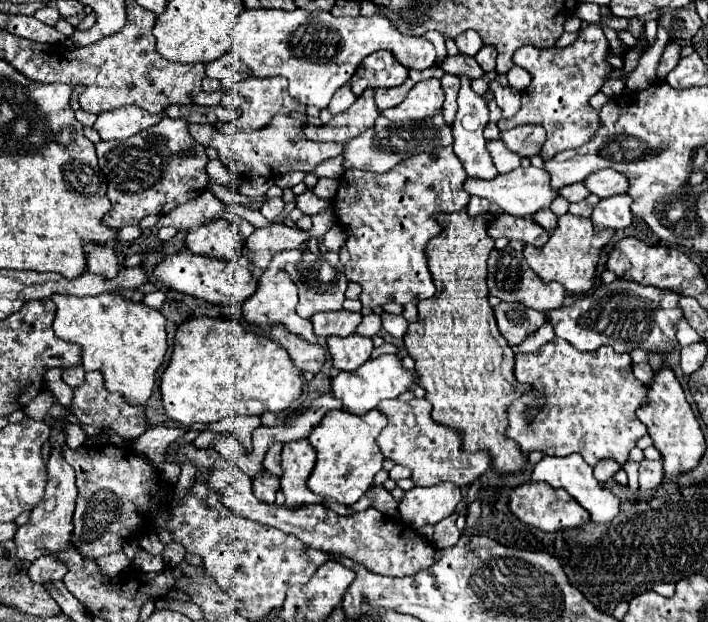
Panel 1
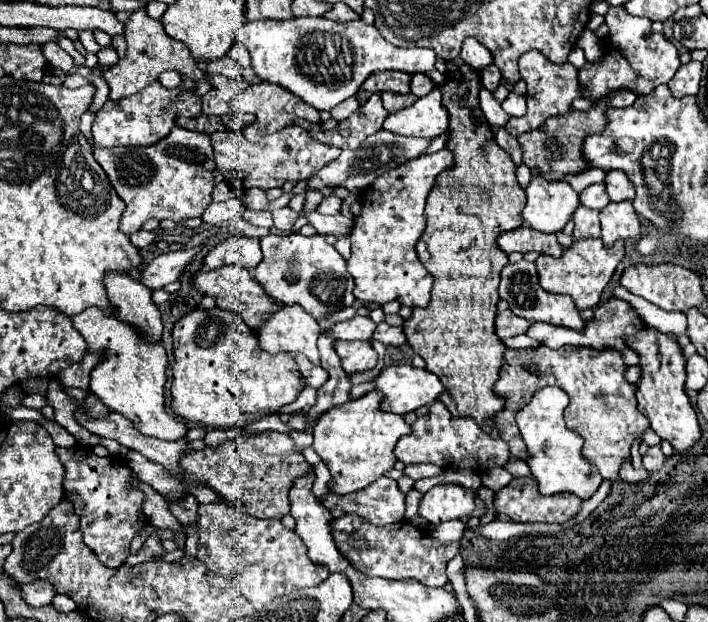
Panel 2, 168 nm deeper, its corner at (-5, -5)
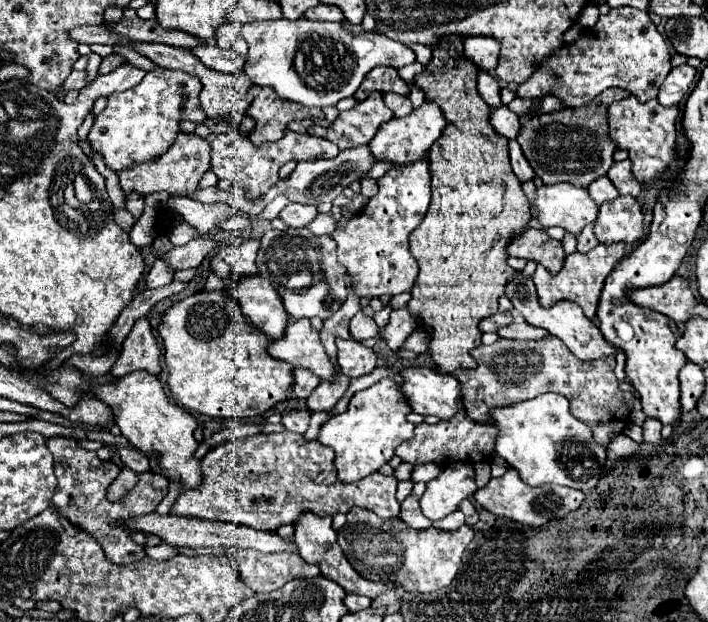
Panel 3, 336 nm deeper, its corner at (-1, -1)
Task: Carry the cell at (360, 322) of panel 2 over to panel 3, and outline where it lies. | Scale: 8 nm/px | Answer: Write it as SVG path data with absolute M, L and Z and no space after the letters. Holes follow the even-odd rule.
M357 312L353 318L351 318L351 324L349 324L349 332L351 332L351 338L353 340L367 340L367 338L377 338L379 334L379 326L375 324L373 318L365 316L363 312Z

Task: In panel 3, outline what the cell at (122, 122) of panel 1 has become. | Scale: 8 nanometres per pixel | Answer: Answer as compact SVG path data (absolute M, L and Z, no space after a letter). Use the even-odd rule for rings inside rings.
M167 68L147 72L137 86L107 98L107 108L95 118L89 130L89 142L111 170L121 170L133 162L149 162L173 144L181 120L199 124L207 118L199 106L199 92L201 82L187 72Z

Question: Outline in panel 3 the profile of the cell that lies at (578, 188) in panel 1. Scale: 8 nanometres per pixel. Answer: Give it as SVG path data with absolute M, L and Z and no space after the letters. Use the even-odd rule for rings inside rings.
M601 176L601 178L593 180L593 182L587 186L587 190L589 190L591 200L593 200L597 206L603 204L603 202L607 202L607 200L613 200L613 198L619 196L617 188L611 184L611 180L609 180L607 176Z

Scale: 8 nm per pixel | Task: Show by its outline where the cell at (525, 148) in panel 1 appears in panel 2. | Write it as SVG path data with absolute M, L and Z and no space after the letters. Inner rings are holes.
M619 90L613 96L601 98L595 106L587 112L569 112L557 118L547 120L541 128L525 132L519 136L519 144L523 148L523 164L531 170L541 170L547 180L563 180L567 174L579 174L589 170L587 162L583 162L583 138L587 134L599 134L605 130L607 124L607 110L609 108L625 108L637 100L637 94L631 90Z

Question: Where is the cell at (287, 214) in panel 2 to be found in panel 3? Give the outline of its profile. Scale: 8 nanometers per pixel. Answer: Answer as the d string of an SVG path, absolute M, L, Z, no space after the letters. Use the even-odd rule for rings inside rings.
M291 202L279 212L279 218L291 228L303 228L315 218L315 214L317 214L315 206L305 206L305 204L293 204Z

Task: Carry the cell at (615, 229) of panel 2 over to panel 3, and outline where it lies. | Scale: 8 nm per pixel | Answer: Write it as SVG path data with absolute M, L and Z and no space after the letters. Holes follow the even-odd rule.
M617 196L599 206L595 220L595 236L601 244L625 242L633 244L643 238L643 214L633 196Z

